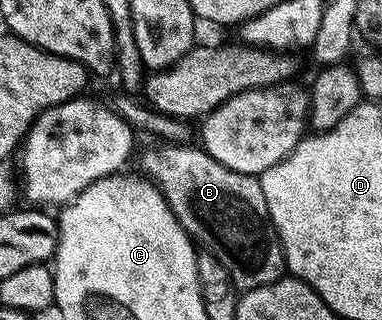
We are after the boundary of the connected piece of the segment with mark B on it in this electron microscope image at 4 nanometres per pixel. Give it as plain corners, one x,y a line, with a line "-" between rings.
161,143
158,149
149,149
141,157
144,176
154,182
171,211
179,219
185,232
193,238
202,250
211,252
231,275
238,290
263,287
281,280
286,272
285,255
280,237
268,213
267,202
263,195
260,180
254,174
231,171
231,167
223,167
206,153
204,148
191,149
188,144

